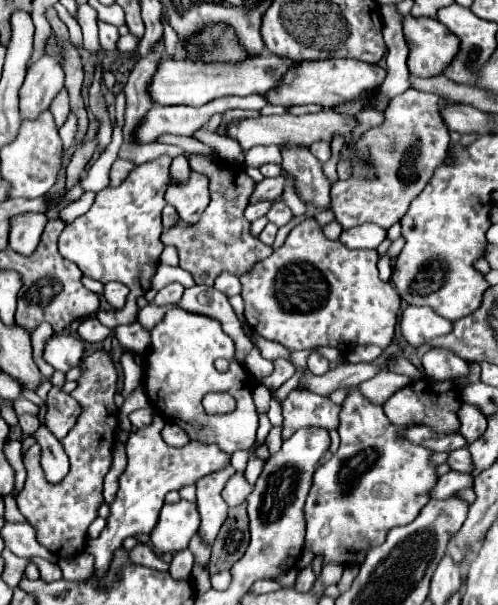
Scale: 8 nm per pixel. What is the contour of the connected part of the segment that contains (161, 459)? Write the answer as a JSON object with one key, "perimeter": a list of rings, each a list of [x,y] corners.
{"perimeter":[[[154,415],[152,423],[136,429],[130,433],[126,441],[126,453],[128,453],[128,465],[124,473],[118,479],[118,493],[114,501],[110,503],[110,517],[106,519],[106,527],[100,533],[98,539],[88,539],[86,541],[86,553],[94,555],[96,563],[96,573],[102,577],[106,569],[110,567],[110,555],[114,549],[120,547],[120,543],[128,537],[136,537],[140,533],[150,535],[152,529],[158,523],[160,509],[164,505],[164,495],[172,489],[180,489],[184,485],[192,485],[196,479],[204,477],[206,473],[220,471],[230,465],[230,455],[220,451],[218,445],[202,445],[190,441],[188,445],[176,449],[164,443],[160,435],[160,417]]]}

